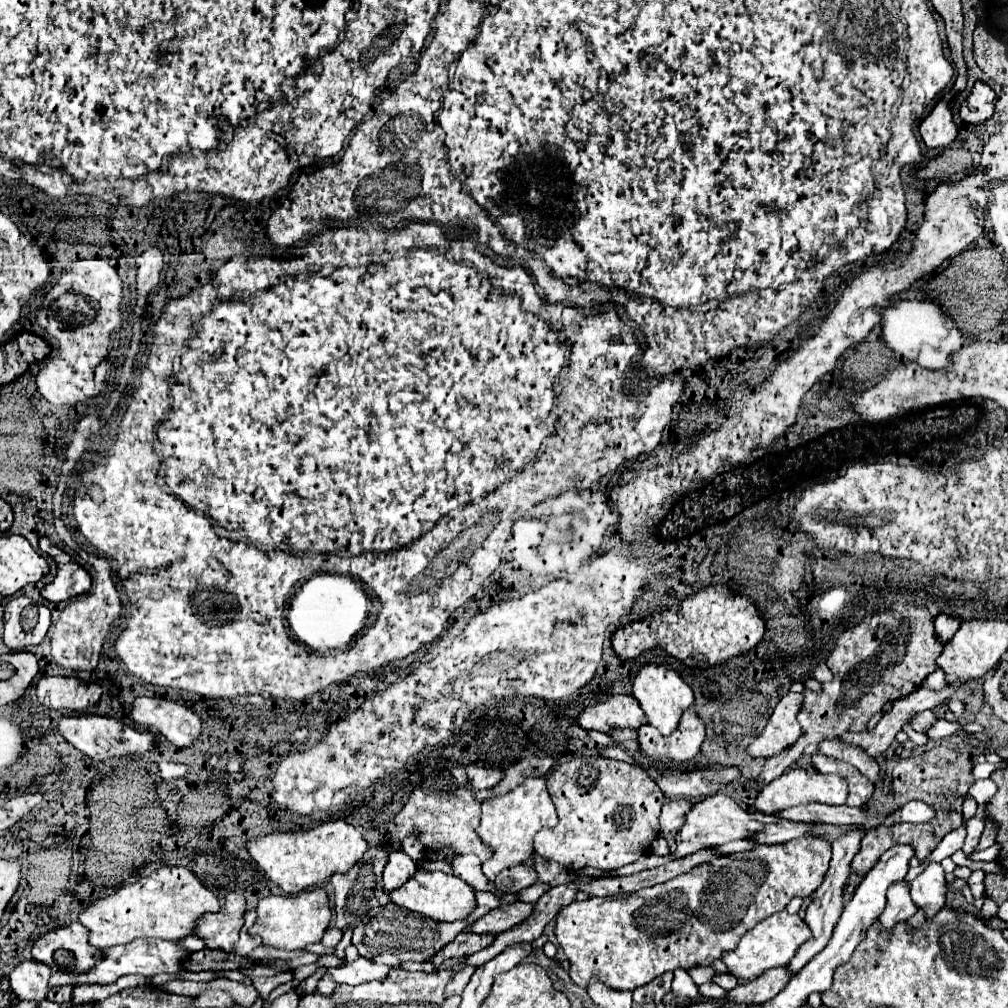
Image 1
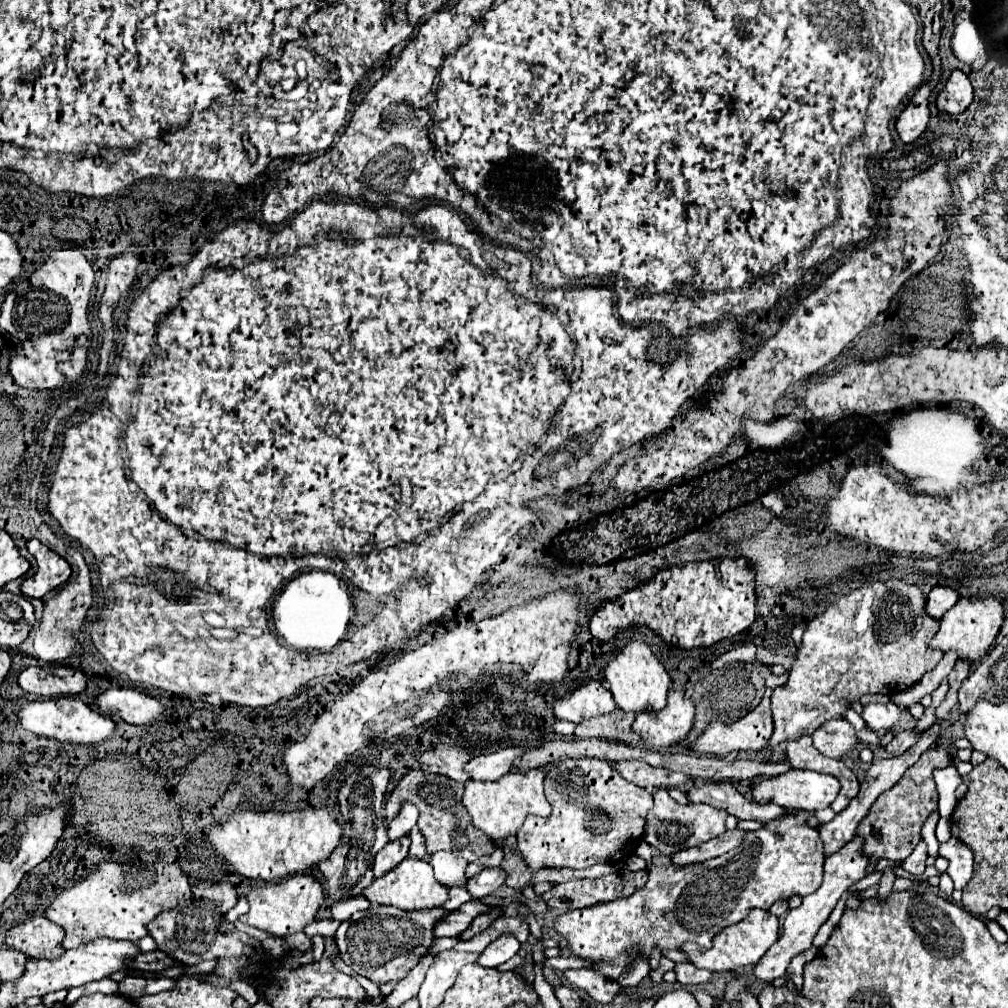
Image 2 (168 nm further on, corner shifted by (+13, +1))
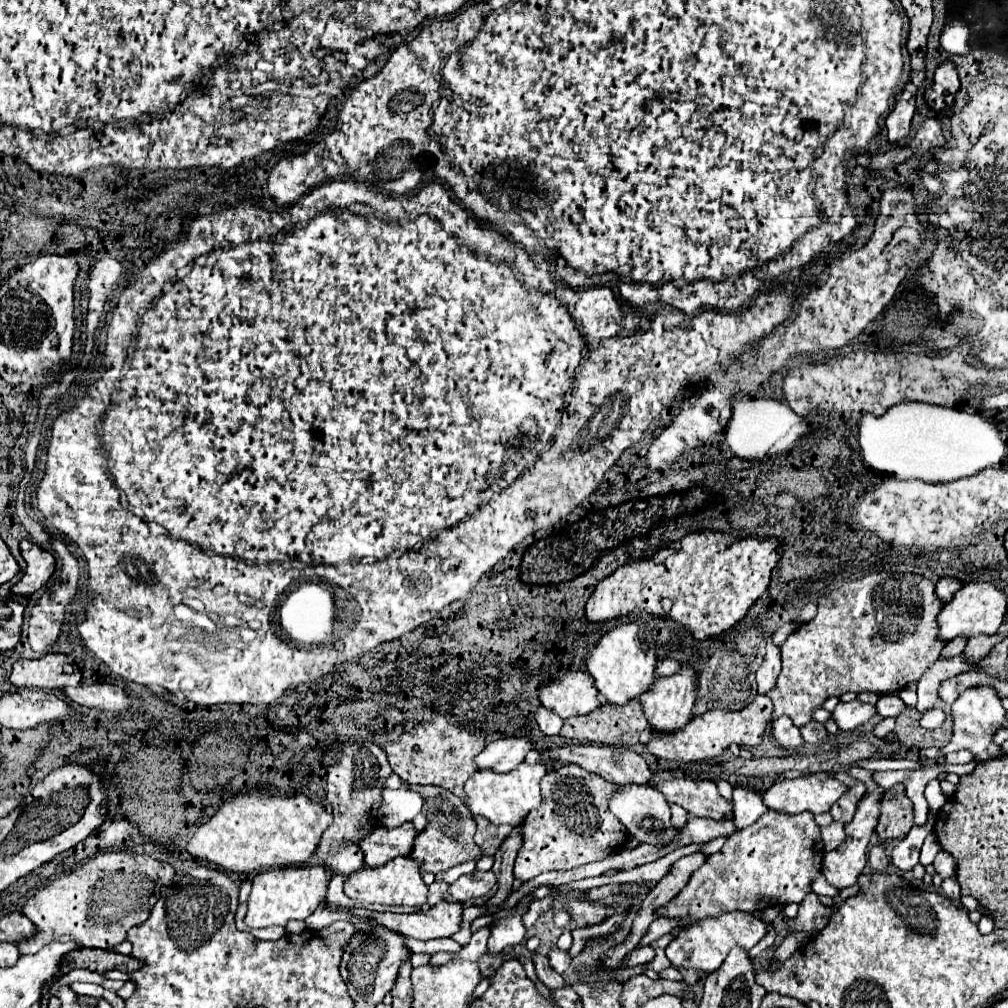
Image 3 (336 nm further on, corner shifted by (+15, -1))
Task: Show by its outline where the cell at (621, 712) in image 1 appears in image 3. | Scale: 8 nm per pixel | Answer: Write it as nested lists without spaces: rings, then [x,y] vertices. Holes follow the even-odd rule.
[[[572,671],[560,681],[544,687],[540,691],[540,703],[562,719],[572,715],[588,715],[602,705],[598,701],[598,691],[592,683],[592,677],[584,671]]]

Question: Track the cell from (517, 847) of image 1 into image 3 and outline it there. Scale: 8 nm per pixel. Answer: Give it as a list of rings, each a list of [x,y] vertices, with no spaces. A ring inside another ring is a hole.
[[[520,763],[514,771],[510,773],[494,773],[494,771],[476,771],[474,777],[470,777],[464,785],[466,791],[466,807],[474,815],[486,817],[492,825],[512,825],[518,827],[524,817],[532,811],[538,809],[542,799],[540,799],[540,779],[546,775],[546,767],[542,763],[528,765]]]

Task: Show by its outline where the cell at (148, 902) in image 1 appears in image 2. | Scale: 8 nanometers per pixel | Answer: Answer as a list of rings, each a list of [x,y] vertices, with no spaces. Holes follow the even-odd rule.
[[[106,861],[88,873],[86,879],[62,889],[44,911],[44,917],[66,931],[62,941],[64,949],[78,947],[98,937],[138,941],[148,935],[146,925],[150,919],[166,909],[172,909],[178,899],[190,897],[190,883],[178,863],[154,861],[132,865]]]

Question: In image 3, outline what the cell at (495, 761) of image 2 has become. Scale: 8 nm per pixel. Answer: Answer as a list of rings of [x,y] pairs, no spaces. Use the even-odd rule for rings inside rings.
[[[506,737],[506,739],[498,739],[486,745],[486,749],[480,755],[476,755],[474,763],[478,769],[492,769],[496,773],[508,773],[524,761],[530,749],[532,749],[530,739]]]

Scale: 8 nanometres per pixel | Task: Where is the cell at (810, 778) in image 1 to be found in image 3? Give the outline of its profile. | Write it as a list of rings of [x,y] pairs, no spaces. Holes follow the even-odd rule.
[[[802,775],[794,779],[776,781],[762,797],[768,809],[780,813],[824,813],[840,799],[846,785],[832,777]]]

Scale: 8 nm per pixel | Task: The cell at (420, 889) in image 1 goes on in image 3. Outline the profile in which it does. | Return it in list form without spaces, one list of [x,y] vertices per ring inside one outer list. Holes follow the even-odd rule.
[[[396,857],[392,863],[386,863],[376,869],[364,869],[356,875],[350,875],[346,879],[344,891],[348,897],[362,901],[362,903],[380,903],[380,905],[408,905],[408,907],[422,907],[428,901],[428,885],[422,881],[422,875],[418,871],[418,863],[410,861],[408,857]]]

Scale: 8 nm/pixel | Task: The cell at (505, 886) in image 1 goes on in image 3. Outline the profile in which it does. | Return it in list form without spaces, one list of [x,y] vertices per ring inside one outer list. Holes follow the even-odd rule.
[[[474,871],[470,875],[462,875],[458,881],[454,881],[444,899],[466,903],[466,901],[486,897],[494,887],[496,887],[496,875],[492,871],[486,871],[486,873]]]

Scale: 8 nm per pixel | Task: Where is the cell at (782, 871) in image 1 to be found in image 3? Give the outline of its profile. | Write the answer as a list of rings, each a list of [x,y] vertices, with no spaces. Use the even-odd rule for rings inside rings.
[[[768,809],[754,825],[750,825],[750,827],[746,827],[746,829],[742,829],[742,831],[736,831],[736,833],[732,833],[730,837],[728,837],[728,841],[724,843],[724,847],[718,851],[718,853],[714,853],[714,855],[710,855],[708,859],[706,859],[706,863],[698,869],[698,871],[694,871],[692,873],[692,877],[688,879],[688,883],[686,883],[686,887],[672,899],[672,901],[668,901],[666,905],[662,905],[658,911],[656,911],[656,915],[658,917],[668,917],[668,919],[678,919],[678,929],[674,929],[674,933],[678,933],[680,929],[684,929],[684,927],[688,927],[688,925],[692,925],[692,923],[696,923],[696,921],[700,921],[700,919],[706,919],[706,917],[720,917],[720,915],[724,915],[724,913],[728,913],[728,911],[744,911],[744,913],[754,913],[754,911],[760,911],[760,909],[764,909],[764,907],[770,907],[770,905],[786,905],[786,903],[800,903],[810,891],[812,891],[812,881],[818,877],[818,873],[822,871],[822,851],[818,849],[818,845],[816,845],[816,841],[818,841],[818,837],[820,837],[820,829],[818,829],[818,825],[814,823],[814,815],[812,813],[808,813],[808,811],[804,811],[804,813],[800,813],[800,815],[784,815],[784,813],[776,813],[776,811],[772,811],[772,809]]]

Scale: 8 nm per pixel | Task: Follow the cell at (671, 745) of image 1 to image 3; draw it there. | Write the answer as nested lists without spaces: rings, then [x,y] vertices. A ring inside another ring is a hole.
[[[682,665],[682,669],[672,677],[658,677],[656,683],[640,695],[640,705],[644,707],[644,715],[650,723],[650,729],[654,733],[676,733],[680,727],[686,727],[692,719],[692,707],[696,701],[696,685],[694,685],[696,671],[688,665]]]

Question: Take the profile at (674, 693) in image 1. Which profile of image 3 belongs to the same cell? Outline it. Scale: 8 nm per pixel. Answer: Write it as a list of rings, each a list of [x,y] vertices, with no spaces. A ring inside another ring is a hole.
[[[624,623],[624,625],[616,627],[614,631],[606,633],[600,639],[600,643],[594,647],[594,651],[588,655],[586,663],[588,663],[590,675],[594,677],[596,689],[612,705],[624,705],[630,699],[636,699],[638,695],[648,691],[650,685],[656,681],[654,641],[652,641],[648,629],[638,623]]]

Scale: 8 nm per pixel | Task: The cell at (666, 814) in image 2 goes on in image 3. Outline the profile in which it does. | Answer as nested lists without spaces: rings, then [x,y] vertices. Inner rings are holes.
[[[652,785],[620,787],[620,791],[616,795],[612,795],[612,799],[610,799],[610,811],[624,823],[624,827],[630,831],[630,835],[636,837],[640,843],[648,843],[648,845],[656,845],[656,847],[660,847],[660,843],[662,845],[672,845],[674,837],[680,831],[670,821],[668,801]]]

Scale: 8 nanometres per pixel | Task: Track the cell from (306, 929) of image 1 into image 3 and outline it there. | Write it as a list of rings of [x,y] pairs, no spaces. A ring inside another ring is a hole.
[[[322,865],[264,871],[256,875],[252,881],[248,913],[244,917],[244,923],[250,929],[258,929],[258,927],[272,927],[272,925],[286,927],[286,923],[292,919],[306,919],[326,901],[328,883],[330,883],[330,873]]]

